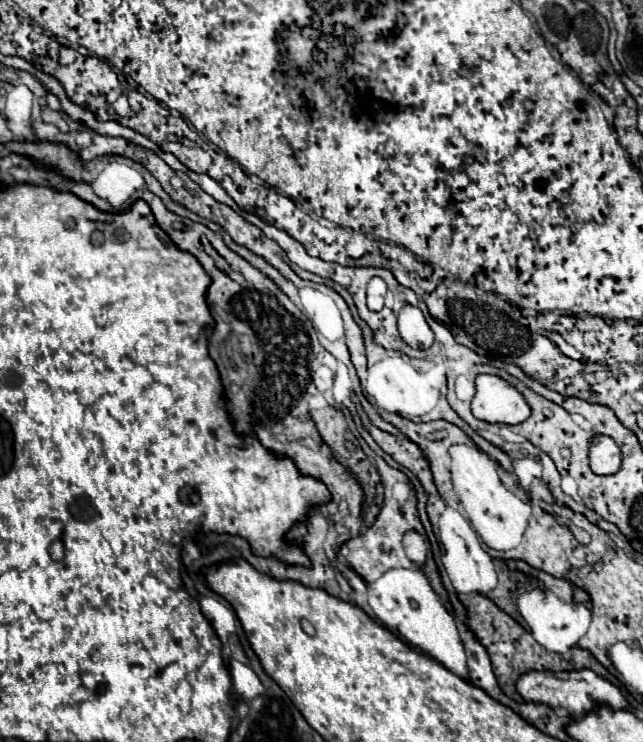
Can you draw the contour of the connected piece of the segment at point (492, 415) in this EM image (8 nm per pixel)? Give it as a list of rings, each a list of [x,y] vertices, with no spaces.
[[[478,375],[472,415],[488,423],[516,425],[530,417],[530,407],[524,397],[504,379],[496,375]]]

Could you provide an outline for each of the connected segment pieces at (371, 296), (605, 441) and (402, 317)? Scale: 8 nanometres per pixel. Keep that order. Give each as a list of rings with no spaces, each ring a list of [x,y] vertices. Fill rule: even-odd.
[[[374,277],[368,283],[368,309],[380,311],[384,307],[384,295],[386,295],[386,283],[380,277]]]
[[[594,435],[590,443],[590,467],[596,475],[612,475],[620,469],[622,453],[614,439],[606,435]]]
[[[404,305],[398,313],[398,331],[412,349],[428,349],[434,343],[434,333],[428,327],[422,311],[414,305]]]

